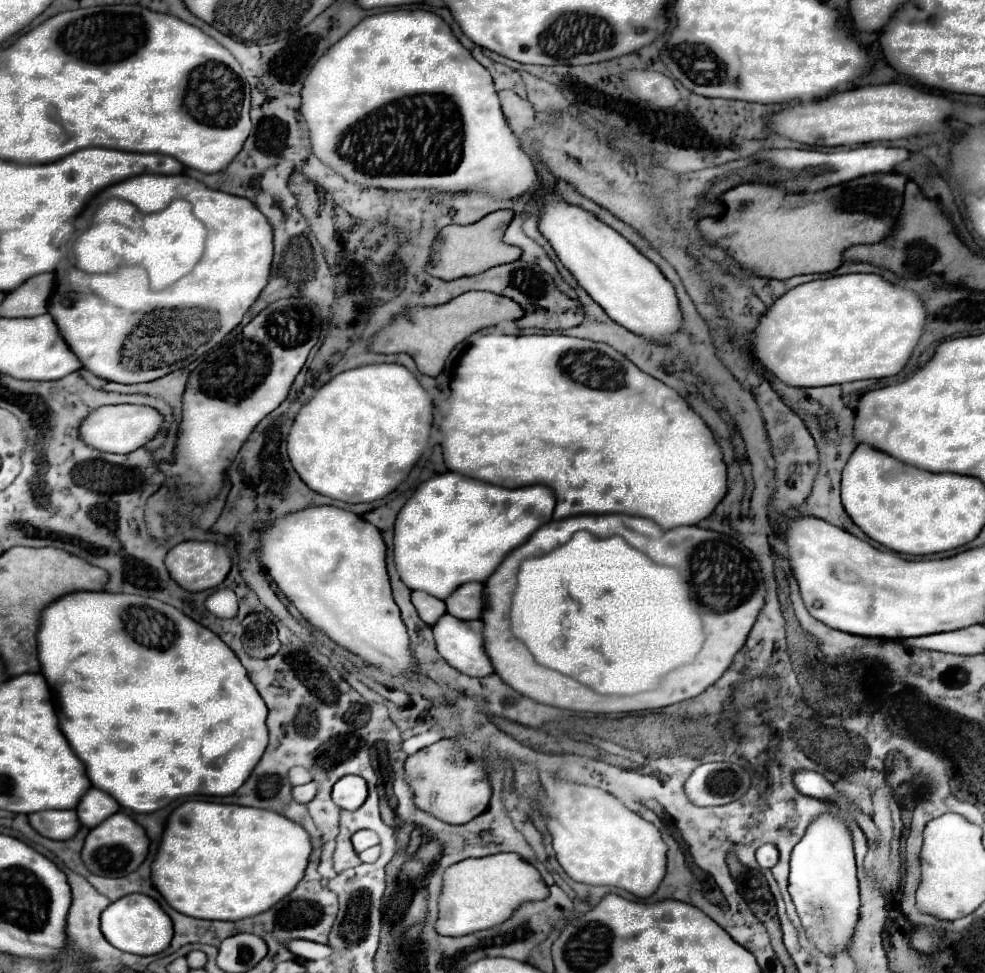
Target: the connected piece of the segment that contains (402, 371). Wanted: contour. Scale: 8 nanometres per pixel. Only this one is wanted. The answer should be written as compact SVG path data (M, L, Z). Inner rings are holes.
M369 364L345 370L315 390L313 398L297 412L289 434L287 454L301 480L319 494L349 504L373 502L391 494L415 466L429 442L433 422L431 394L401 364Z

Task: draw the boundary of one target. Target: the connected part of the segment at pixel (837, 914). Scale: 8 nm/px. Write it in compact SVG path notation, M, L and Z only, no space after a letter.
M823 814L811 822L801 842L791 854L789 894L801 918L807 938L827 956L837 956L851 948L851 938L859 920L859 880L851 844L851 832L837 816Z

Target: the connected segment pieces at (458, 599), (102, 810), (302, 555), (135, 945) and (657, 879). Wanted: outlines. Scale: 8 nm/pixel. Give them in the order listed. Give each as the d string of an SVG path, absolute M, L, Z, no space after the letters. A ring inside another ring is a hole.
M469 582L445 600L447 612L459 620L477 620L483 610L483 584Z
M89 788L83 794L83 798L79 800L75 810L77 810L79 822L83 826L95 828L97 824L101 824L101 820L105 820L105 816L119 812L119 804L107 792L101 792L97 788Z
M311 506L279 516L259 536L259 562L301 616L327 638L389 676L411 678L417 674L419 662L411 652L407 628L391 596L385 568L385 542L371 522L335 506Z
M129 894L105 908L105 912L101 914L101 932L119 950L129 954L149 956L149 954L159 954L169 946L173 938L173 924L171 918L153 898L145 894Z
M569 780L549 782L549 786L543 788L539 794L539 802L545 826L553 838L553 850L557 852L557 862L573 880L583 884L623 888L639 898L647 898L657 890L657 886L665 876L667 844L663 842L659 830L651 822L631 812L623 802L619 802L609 792Z

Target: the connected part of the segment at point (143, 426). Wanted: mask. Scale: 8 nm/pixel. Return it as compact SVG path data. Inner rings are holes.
M121 404L121 406L101 406L91 410L89 416L81 422L79 432L81 432L81 440L91 448L97 448L101 452L111 452L111 454L129 454L145 446L151 438L155 438L161 424L163 418L155 408Z

